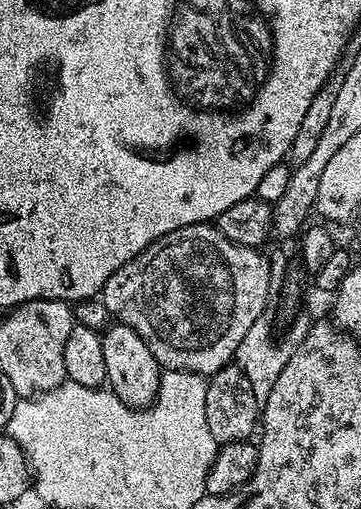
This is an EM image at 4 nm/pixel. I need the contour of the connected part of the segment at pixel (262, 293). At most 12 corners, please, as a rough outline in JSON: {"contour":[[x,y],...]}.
{"contour":[[162,235],[101,298],[168,371],[210,377],[268,310],[262,250]]}

